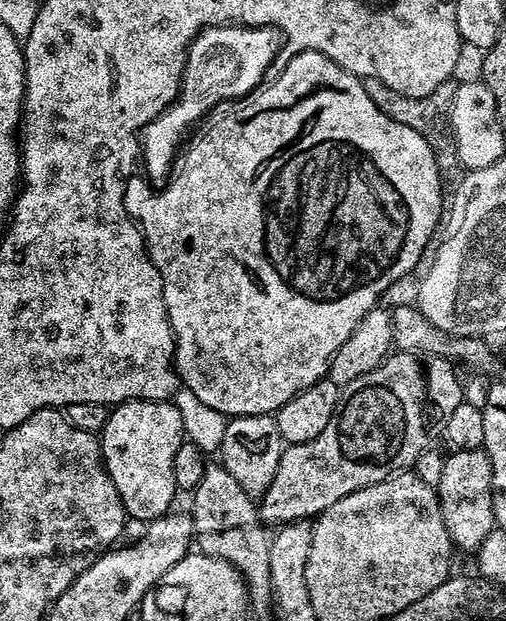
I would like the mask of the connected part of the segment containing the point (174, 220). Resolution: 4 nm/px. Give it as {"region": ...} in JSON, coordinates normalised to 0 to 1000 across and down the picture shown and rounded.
{"region":[[[597,81],[591,87],[573,89],[565,98],[567,108],[545,122],[543,132],[530,130],[518,142],[506,143],[478,166],[482,171],[474,177],[445,185],[372,238],[362,269],[356,274],[352,269],[344,285],[308,311],[316,311],[308,319],[291,319],[277,329],[275,351],[271,345],[271,357],[291,393],[291,411],[310,438],[318,438],[330,507],[346,536],[346,601],[354,604],[356,617],[381,631],[397,651],[413,651],[413,657],[468,673],[494,667],[542,668],[543,662],[579,644],[579,638],[640,607],[654,575],[674,554],[682,554],[682,548],[690,548],[690,541],[698,541],[698,528],[706,528],[708,522],[670,519],[670,493],[678,493],[678,499],[721,502],[743,498],[761,467],[789,446],[820,435],[816,432],[868,357],[868,343],[879,338],[875,300],[868,295],[872,275],[848,232],[830,216],[816,213],[816,206],[800,206],[800,200],[769,193],[769,187],[761,187],[753,174],[729,161],[715,126],[625,81]]]}

